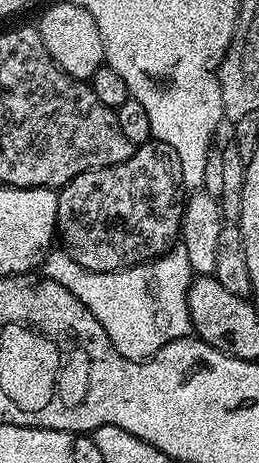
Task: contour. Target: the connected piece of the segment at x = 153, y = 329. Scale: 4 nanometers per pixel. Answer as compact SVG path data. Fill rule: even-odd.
M180 245L170 247L164 255L156 259L141 263L138 267L127 267L124 271L83 269L83 265L75 262L64 249L53 249L43 260L43 275L44 278L63 285L63 289L71 289L71 293L75 293L75 297L79 297L79 301L83 301L83 305L91 309L95 321L103 325L105 335L111 337L111 345L115 345L115 349L125 359L152 359L156 351L163 349L163 345L176 339L184 339L193 331L193 322L187 307L187 293L195 276L191 269L191 261L187 261L187 249Z

